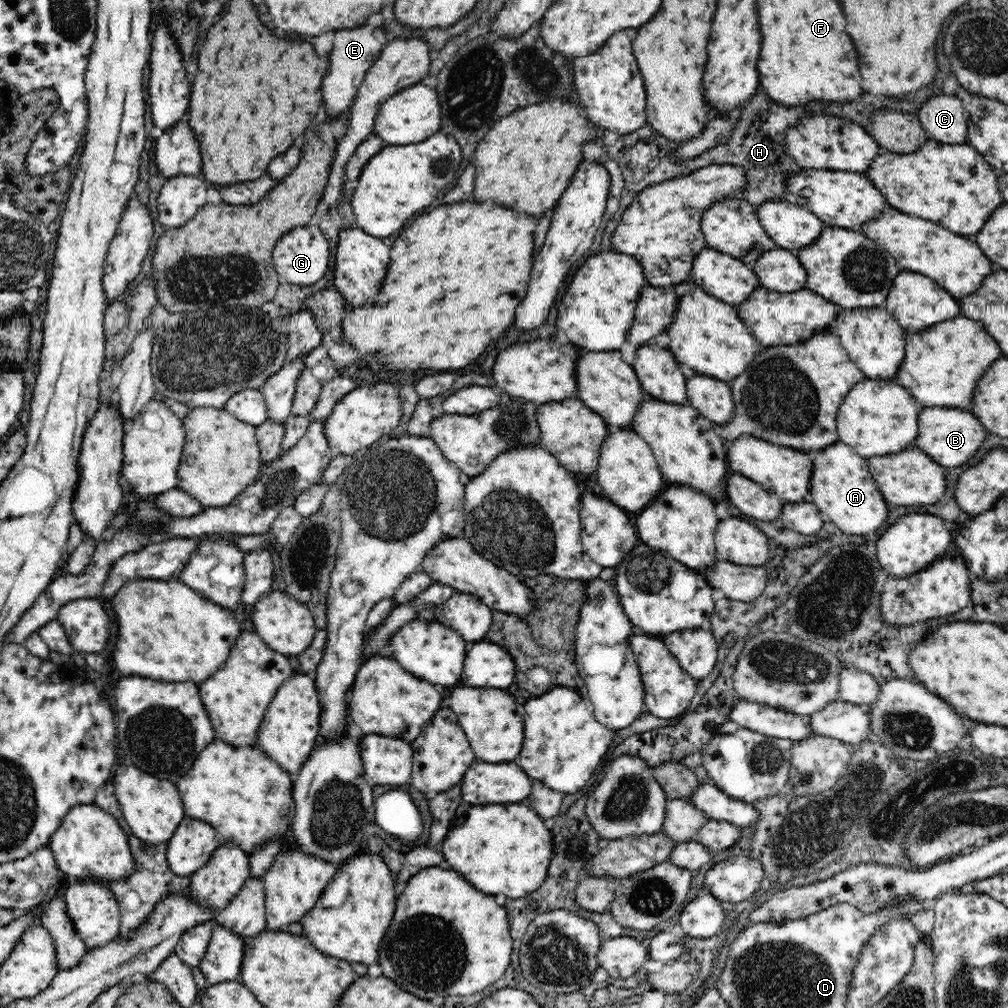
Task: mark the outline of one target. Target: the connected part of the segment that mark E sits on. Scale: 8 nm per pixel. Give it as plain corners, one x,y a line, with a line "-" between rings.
383,24
379,27
368,25
362,28
352,28
352,30
340,29
335,32
334,46
329,54
329,67
322,80
323,104
325,104
325,113
329,114
330,118
332,114
346,114
351,109
353,99
359,86
363,84
368,69
372,68
388,42
386,33
387,27

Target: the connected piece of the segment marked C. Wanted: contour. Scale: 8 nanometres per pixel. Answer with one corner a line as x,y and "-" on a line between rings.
956,95
934,96
916,115
930,138
942,143
968,143
968,117
963,100

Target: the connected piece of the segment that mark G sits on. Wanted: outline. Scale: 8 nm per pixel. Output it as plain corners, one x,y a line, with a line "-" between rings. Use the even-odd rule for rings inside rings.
314,221
309,225
297,226
280,237
273,250
275,271
286,278
286,282
296,286
310,286
326,274
330,266
330,245
319,225

